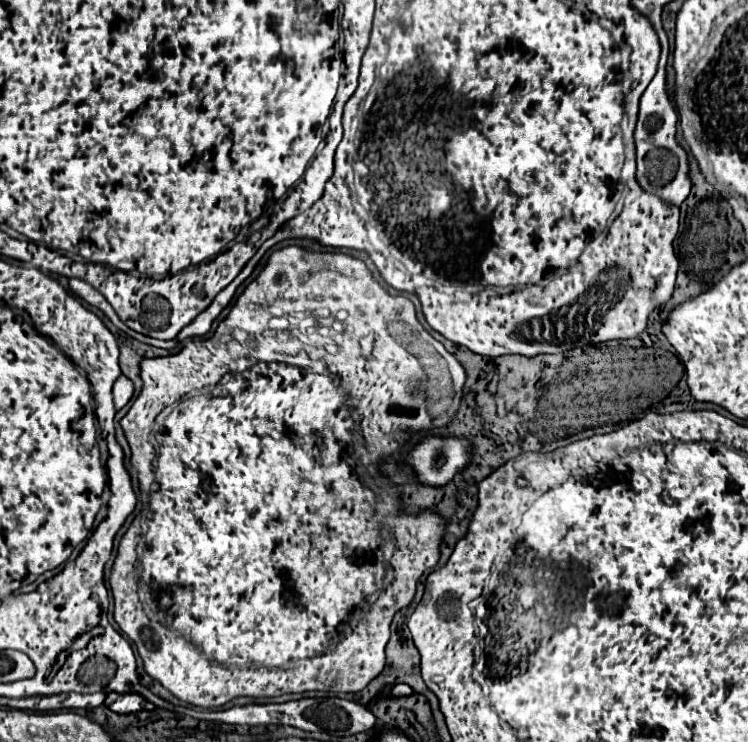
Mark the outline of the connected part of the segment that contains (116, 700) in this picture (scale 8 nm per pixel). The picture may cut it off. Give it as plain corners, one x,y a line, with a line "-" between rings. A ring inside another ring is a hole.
107,693
105,705
115,713
135,713
135,711
143,711
143,709
153,709
153,705
147,699
143,699
141,695
135,695
135,693
129,693
129,695

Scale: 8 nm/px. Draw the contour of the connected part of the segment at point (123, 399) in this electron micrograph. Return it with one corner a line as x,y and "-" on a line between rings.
121,375
121,377
115,381
115,385
113,385
113,401
115,401
115,409
119,411
119,409
131,399
131,395
133,395
133,383
131,383
125,375

